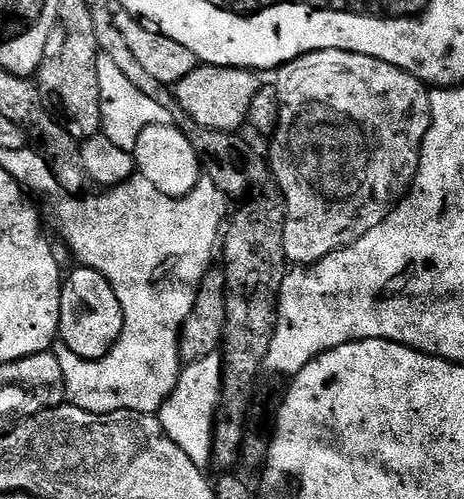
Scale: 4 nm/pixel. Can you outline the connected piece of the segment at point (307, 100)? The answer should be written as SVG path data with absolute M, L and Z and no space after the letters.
M313 51L310 55L299 57L295 61L286 63L276 72L275 84L278 89L280 106L293 114L293 128L289 131L289 143L277 143L273 152L267 155L267 162L271 168L272 182L277 182L281 190L280 202L283 204L283 222L285 228L281 236L285 246L285 258L290 264L301 269L308 269L318 263L323 257L335 253L344 247L350 247L359 237L371 233L375 225L379 225L385 216L393 210L395 204L413 186L413 179L417 176L419 161L421 160L421 146L427 137L429 127L433 123L433 106L429 100L430 88L420 83L411 73L391 65L387 61L379 61L375 57L363 57L359 53L350 51Z

